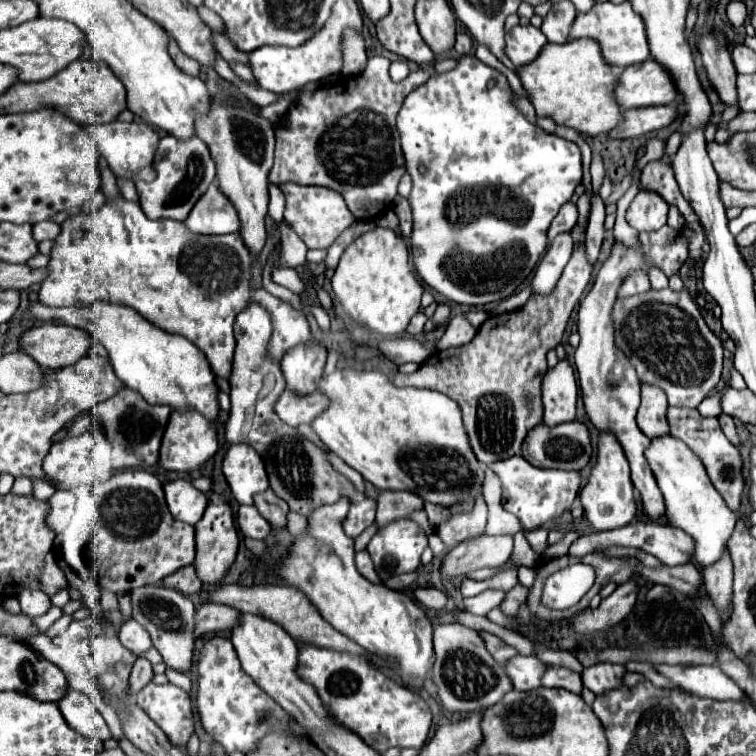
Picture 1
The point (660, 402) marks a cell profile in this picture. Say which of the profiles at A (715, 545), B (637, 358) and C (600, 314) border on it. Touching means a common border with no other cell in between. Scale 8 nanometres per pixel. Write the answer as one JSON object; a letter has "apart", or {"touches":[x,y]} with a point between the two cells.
{"A":{"touches":[660,435]},"B":{"touches":[659,389]},"C":{"touches":[636,413]}}

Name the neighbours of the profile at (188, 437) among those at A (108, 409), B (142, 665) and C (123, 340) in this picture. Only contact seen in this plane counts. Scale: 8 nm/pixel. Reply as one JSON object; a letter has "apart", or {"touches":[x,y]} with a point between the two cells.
{"A":{"touches":[159,448]},"B":"apart","C":{"touches":[196,412]}}

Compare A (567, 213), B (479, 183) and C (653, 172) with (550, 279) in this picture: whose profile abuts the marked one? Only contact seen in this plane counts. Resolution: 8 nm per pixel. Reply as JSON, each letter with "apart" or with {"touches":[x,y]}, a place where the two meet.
{"A":{"touches":[559,233]},"B":{"touches":[537,262]},"C":"apart"}

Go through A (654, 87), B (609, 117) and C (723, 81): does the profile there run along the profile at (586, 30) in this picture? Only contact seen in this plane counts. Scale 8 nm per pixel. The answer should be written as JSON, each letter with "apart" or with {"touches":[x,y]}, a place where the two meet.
{"A":{"touches":[634,64]},"B":{"touches":[600,48]},"C":"apart"}

